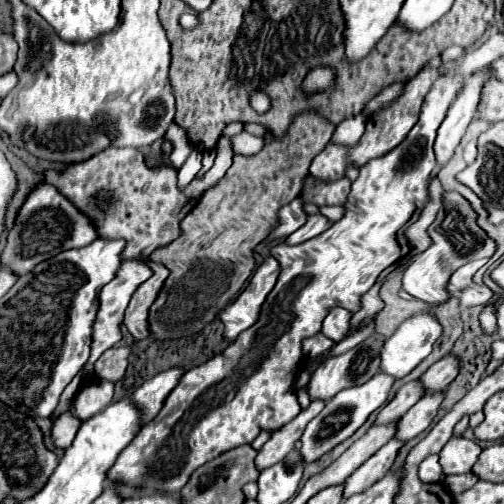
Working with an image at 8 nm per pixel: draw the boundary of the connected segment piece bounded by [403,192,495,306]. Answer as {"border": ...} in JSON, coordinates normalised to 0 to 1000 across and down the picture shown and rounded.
{"border":[[[887,381],[879,389],[879,417],[867,425],[867,437],[851,448],[851,464],[859,472],[859,488],[847,492],[843,500],[827,504],[819,524],[812,524],[812,532],[800,540],[800,571],[804,579],[812,579],[815,587],[855,603],[855,607],[871,607],[879,599],[887,599],[895,591],[891,575],[887,575],[887,560],[895,552],[895,544],[946,512],[970,512],[982,504],[982,480],[942,444],[942,421],[931,409],[931,401],[911,389],[907,381]]]}

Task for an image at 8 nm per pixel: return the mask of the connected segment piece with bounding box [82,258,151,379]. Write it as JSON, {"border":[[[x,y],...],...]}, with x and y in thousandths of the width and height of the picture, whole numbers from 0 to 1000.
{"border":[[[260,512],[260,516],[248,516],[240,520],[240,532],[232,540],[232,548],[212,563],[204,567],[200,575],[200,607],[196,607],[196,619],[192,619],[192,635],[185,643],[185,683],[181,683],[181,706],[173,714],[163,752],[179,746],[187,740],[188,714],[208,698],[216,694],[220,687],[228,687],[236,675],[240,675],[240,639],[244,639],[244,623],[248,623],[248,611],[252,611],[252,599],[260,595],[264,579],[288,560],[300,552],[300,532],[292,528],[292,516],[288,512]]]}

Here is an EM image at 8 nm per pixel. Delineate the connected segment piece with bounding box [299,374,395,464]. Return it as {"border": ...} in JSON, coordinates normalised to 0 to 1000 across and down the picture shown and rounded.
{"border":[[[744,742],[744,750],[736,750],[736,758],[724,758],[720,766],[704,766],[704,770],[688,770],[677,774],[665,790],[645,798],[645,810],[637,821],[629,821],[605,849],[601,865],[597,865],[597,909],[605,921],[617,921],[625,913],[633,913],[637,905],[645,905],[649,897],[657,897],[669,881],[677,881],[681,873],[688,873],[692,865],[700,865],[728,833],[728,825],[756,810],[768,794],[768,782],[780,766],[780,750],[768,750],[764,742]]]}

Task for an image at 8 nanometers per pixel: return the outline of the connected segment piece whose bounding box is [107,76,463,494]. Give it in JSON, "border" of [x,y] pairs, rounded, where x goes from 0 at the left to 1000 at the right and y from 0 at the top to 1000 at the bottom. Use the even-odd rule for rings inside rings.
{"border":[[[871,151],[859,163],[835,210],[831,242],[815,254],[808,274],[776,306],[744,313],[724,333],[716,333],[712,353],[696,369],[696,385],[685,405],[685,429],[673,440],[665,440],[633,472],[609,476],[589,488],[550,484],[538,492],[538,504],[558,524],[558,544],[518,611],[518,631],[494,655],[478,659],[474,671],[458,679],[438,702],[363,742],[355,762],[331,786],[319,817],[300,837],[292,837],[268,865],[268,877],[256,877],[244,901],[236,901],[228,925],[220,925],[216,933],[212,952],[244,956],[284,976],[288,972],[304,972],[315,980],[355,976],[371,960],[387,929],[478,881],[498,881],[518,853],[534,857],[554,853],[597,817],[581,774],[585,742],[593,742],[597,734],[589,722],[601,710],[597,675],[637,659],[637,639],[657,611],[677,607],[692,619],[708,619],[716,611],[716,587],[744,563],[752,544],[812,504],[812,480],[800,456],[831,433],[835,413],[851,397],[847,377],[851,345],[863,333],[859,282],[867,270],[867,254],[875,250],[891,210],[899,206],[915,175],[919,175],[915,151]],[[581,563],[605,563],[585,583],[585,591],[581,591]]]}

